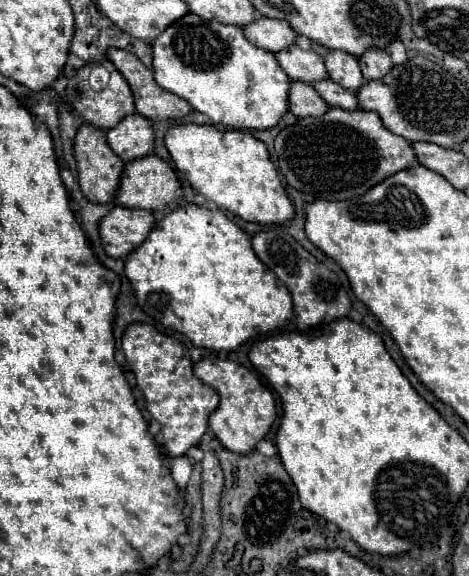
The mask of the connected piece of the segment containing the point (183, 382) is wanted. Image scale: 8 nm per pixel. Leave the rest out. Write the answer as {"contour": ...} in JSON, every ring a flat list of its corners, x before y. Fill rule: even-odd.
{"contour":[[130,324,122,338,122,350,126,354,126,364,136,372,138,388,144,392,146,410,162,426,160,434,164,450,172,458,184,456,190,446,196,446,202,440,208,428,208,418,220,402,218,392,194,376,186,346,180,340,158,332,150,324]]}

